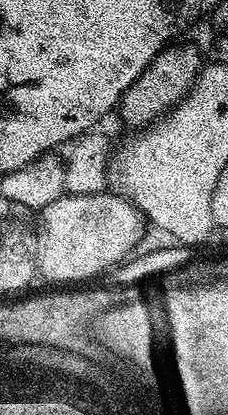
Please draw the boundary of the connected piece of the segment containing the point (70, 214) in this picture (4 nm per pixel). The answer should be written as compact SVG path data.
M106 191L98 194L66 193L39 210L36 218L40 277L53 282L73 282L69 284L83 284L81 282L107 269L110 271L127 260L139 248L137 246L147 227L145 215L132 202Z

